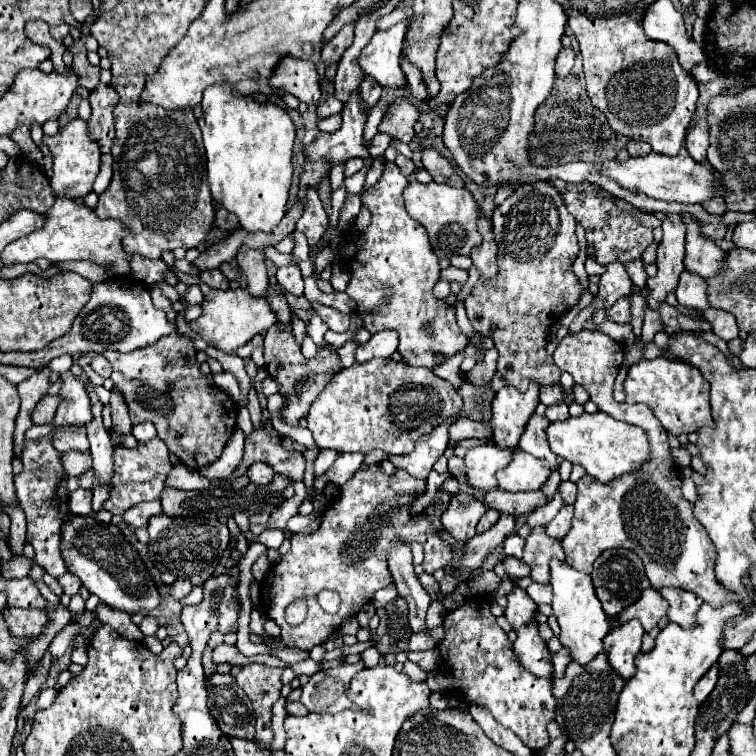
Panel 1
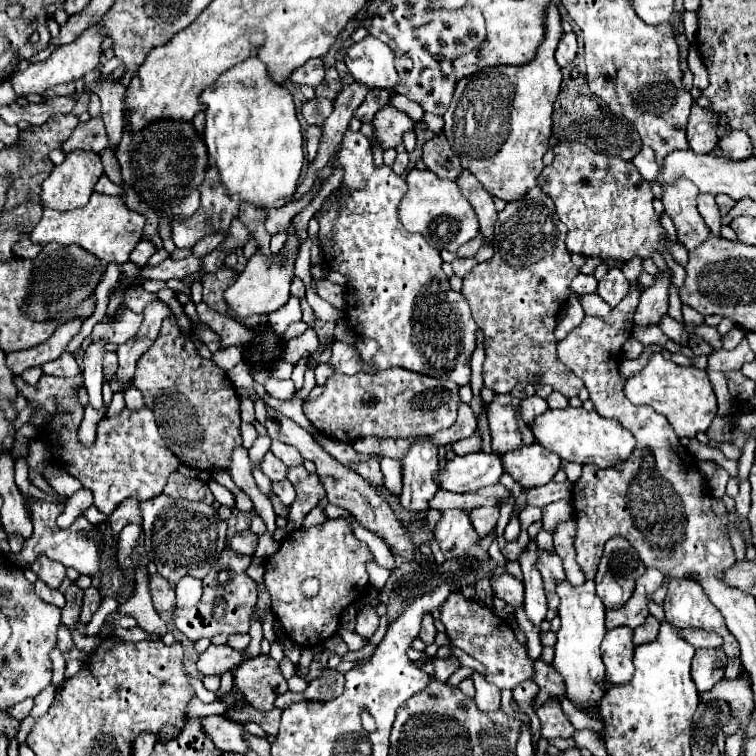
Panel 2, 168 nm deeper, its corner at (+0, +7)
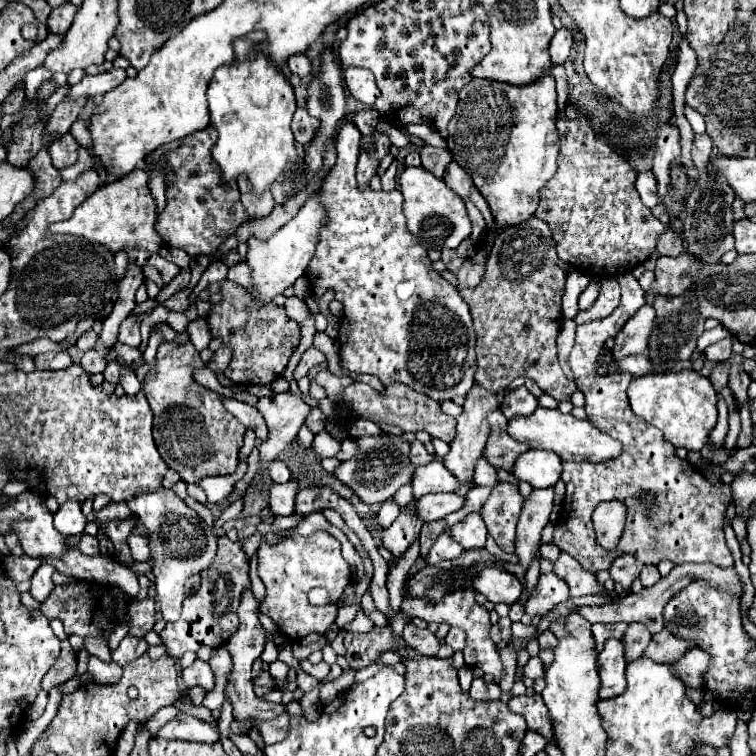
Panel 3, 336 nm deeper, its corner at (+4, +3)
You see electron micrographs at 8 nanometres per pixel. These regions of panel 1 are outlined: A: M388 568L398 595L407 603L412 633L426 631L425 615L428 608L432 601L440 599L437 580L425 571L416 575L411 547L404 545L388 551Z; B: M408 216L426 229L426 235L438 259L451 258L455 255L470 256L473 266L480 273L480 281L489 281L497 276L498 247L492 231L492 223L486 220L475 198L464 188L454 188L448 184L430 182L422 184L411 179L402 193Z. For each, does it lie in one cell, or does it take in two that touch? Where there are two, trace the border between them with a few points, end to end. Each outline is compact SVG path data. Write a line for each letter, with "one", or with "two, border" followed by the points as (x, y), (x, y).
A: two, border (418, 576), (418, 581), (431, 601)
B: two, border (480, 212), (477, 221), (477, 231), (481, 236), (481, 240), (470, 252), (470, 255)

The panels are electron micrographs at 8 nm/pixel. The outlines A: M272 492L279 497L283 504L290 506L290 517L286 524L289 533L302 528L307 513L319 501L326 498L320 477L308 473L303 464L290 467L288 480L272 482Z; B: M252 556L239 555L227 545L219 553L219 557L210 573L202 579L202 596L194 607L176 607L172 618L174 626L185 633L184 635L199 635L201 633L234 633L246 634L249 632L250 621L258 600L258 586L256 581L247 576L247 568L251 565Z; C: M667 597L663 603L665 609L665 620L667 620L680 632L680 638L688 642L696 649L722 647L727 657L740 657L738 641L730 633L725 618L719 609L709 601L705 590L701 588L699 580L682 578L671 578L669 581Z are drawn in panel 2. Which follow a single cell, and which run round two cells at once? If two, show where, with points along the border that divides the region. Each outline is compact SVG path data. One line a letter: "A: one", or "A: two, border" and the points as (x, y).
A: two, border (288, 479), (295, 492), (290, 506)
B: one
C: two, border (678, 628), (700, 627), (714, 631), (721, 637), (720, 646)

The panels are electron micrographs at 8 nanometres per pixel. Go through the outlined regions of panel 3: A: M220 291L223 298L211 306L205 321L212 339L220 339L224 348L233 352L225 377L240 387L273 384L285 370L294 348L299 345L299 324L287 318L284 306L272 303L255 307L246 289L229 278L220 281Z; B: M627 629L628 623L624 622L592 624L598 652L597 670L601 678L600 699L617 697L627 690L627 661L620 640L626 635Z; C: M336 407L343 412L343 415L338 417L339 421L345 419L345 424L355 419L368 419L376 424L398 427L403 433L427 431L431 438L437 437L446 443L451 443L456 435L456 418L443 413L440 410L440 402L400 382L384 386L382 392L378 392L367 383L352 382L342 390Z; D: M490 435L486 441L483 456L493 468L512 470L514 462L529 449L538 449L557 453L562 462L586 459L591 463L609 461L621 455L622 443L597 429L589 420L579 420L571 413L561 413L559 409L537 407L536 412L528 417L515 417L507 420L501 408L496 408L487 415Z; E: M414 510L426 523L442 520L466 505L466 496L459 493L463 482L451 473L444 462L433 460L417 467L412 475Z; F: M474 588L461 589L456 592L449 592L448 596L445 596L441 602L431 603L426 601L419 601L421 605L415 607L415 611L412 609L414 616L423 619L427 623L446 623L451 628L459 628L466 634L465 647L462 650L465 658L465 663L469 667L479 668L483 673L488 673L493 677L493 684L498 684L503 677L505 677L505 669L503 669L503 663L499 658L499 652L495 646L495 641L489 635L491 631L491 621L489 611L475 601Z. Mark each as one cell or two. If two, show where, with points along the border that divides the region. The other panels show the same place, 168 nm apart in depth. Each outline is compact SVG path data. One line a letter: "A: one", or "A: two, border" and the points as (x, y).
A: one
B: two, border (619, 639), (614, 637), (607, 639), (601, 645), (601, 650), (598, 652)
C: one
D: two, border (508, 420), (506, 430), (516, 440), (525, 442), (530, 447)
E: two, border (458, 492), (427, 493), (415, 499)
F: one

